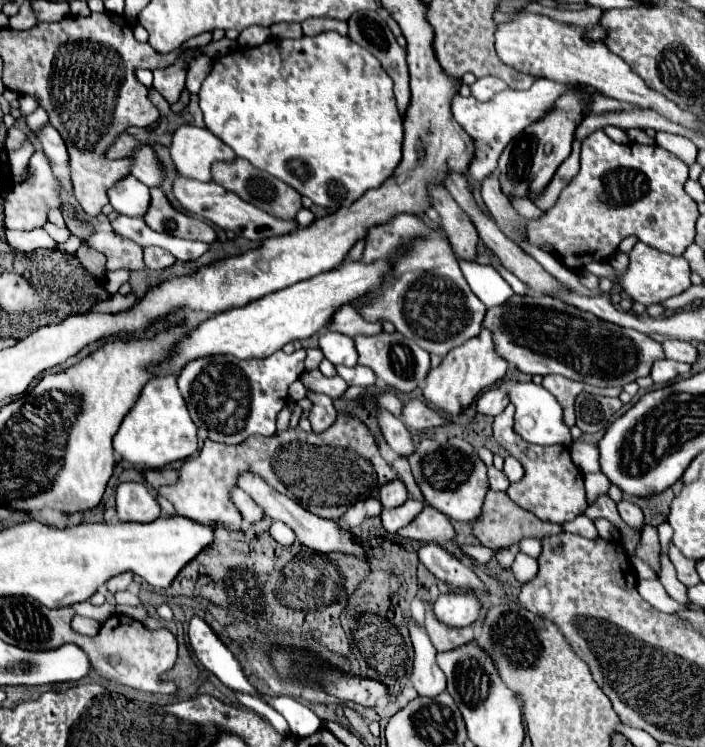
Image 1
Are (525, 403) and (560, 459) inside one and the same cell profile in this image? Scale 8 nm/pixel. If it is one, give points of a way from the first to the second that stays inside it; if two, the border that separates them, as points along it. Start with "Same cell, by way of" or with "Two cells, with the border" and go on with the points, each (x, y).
Two cells, with the border (509, 404), (513, 404), (515, 407), (514, 427), (516, 433), (522, 439), (536, 445), (560, 444), (569, 446)

